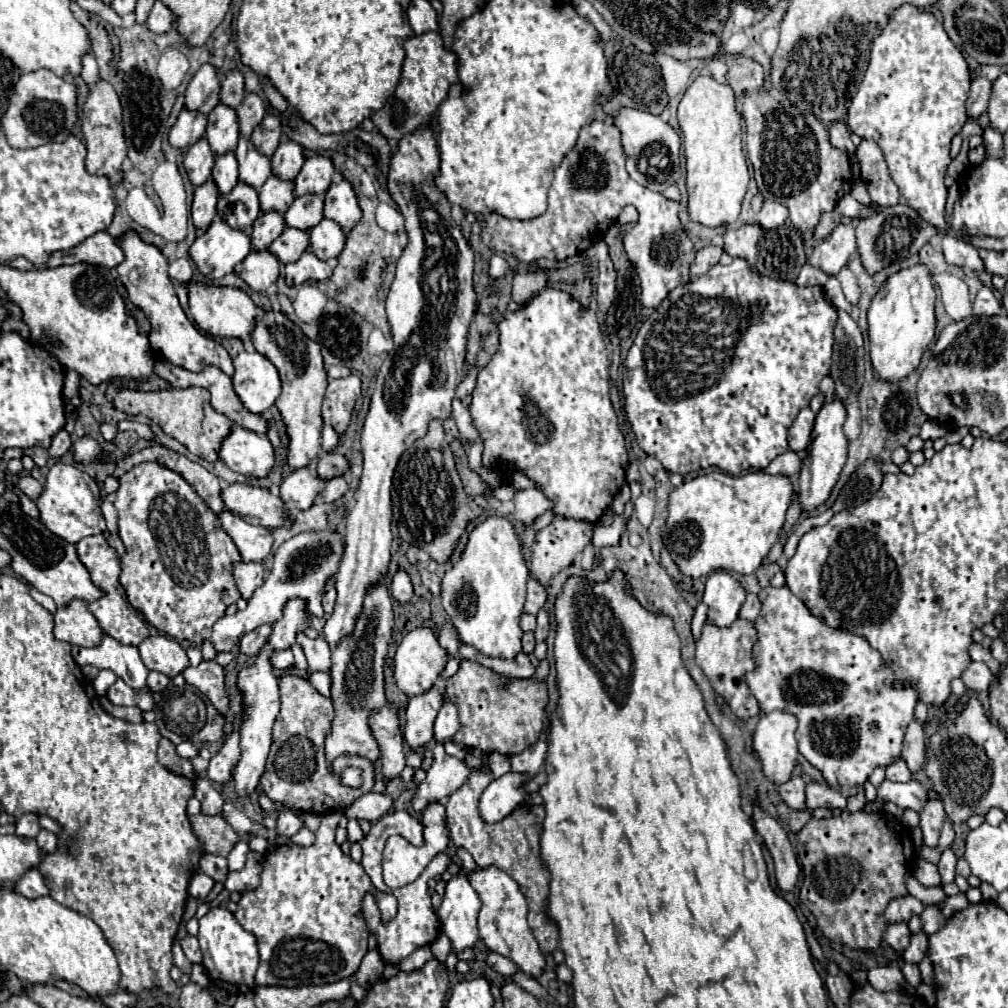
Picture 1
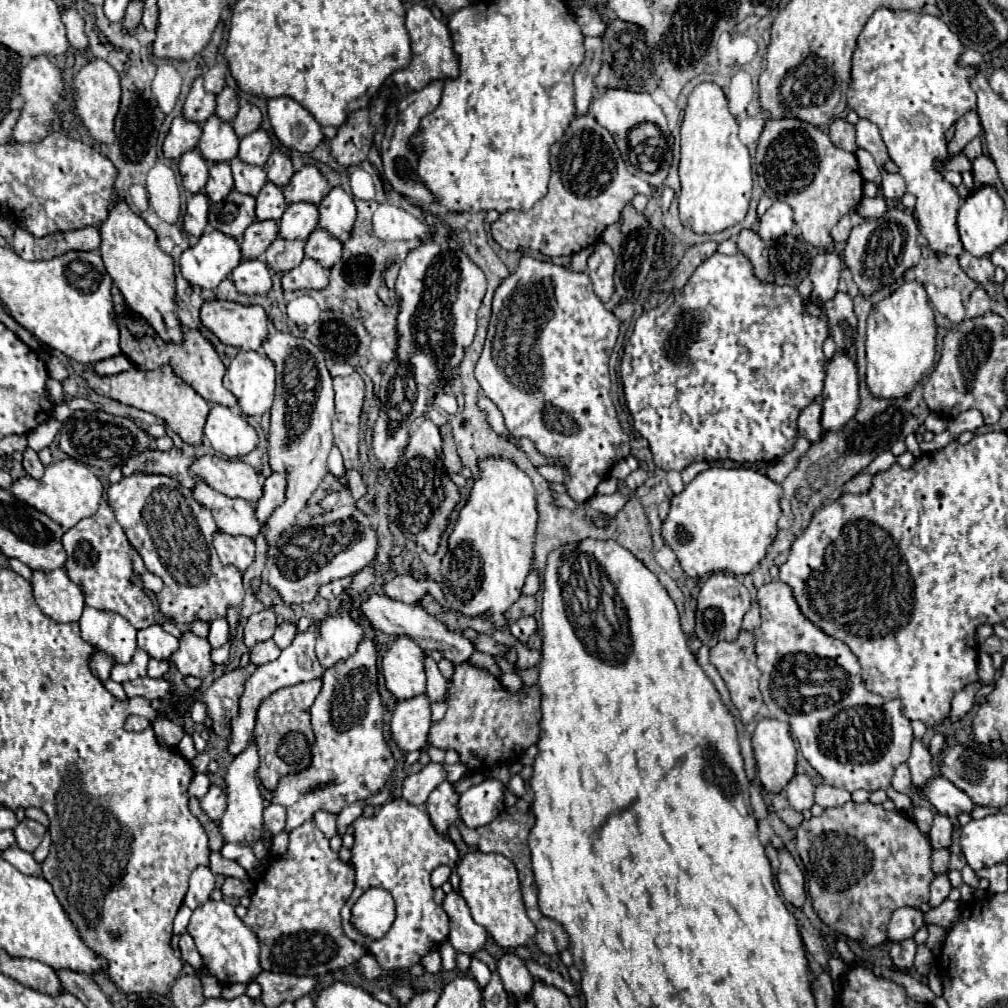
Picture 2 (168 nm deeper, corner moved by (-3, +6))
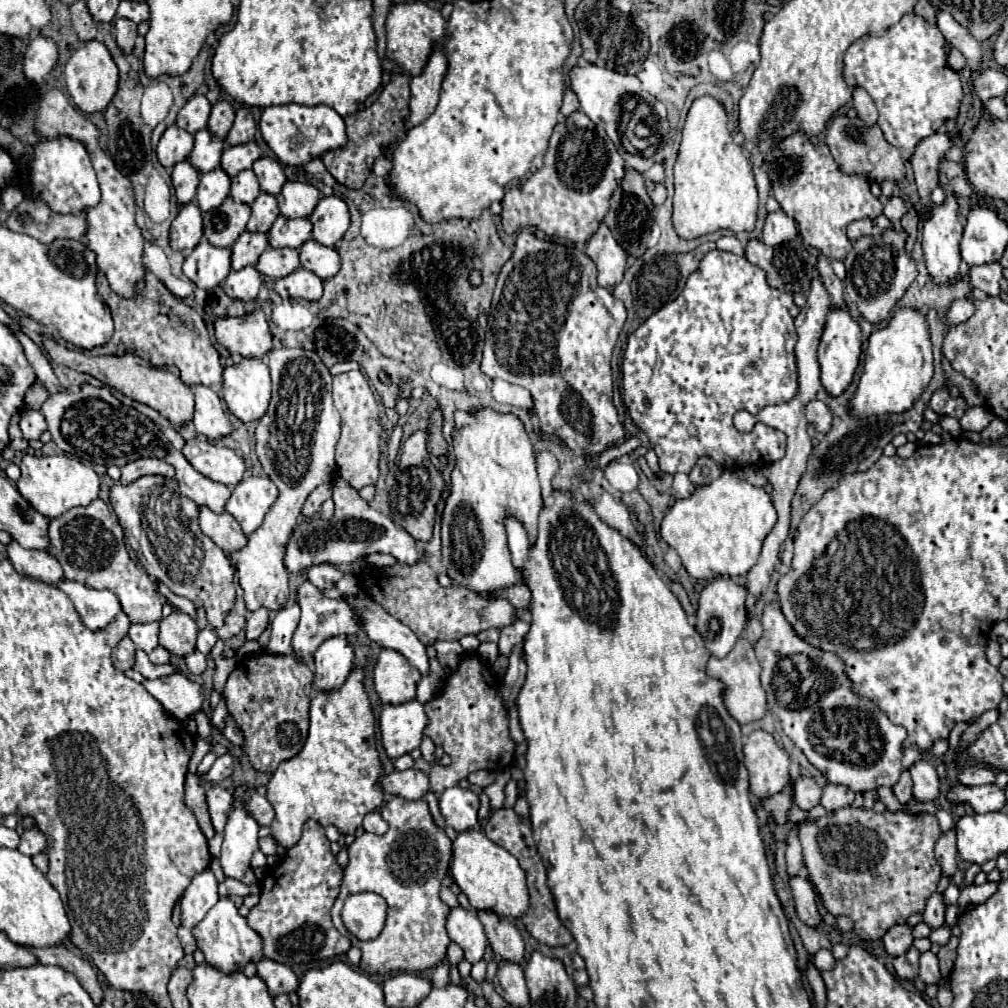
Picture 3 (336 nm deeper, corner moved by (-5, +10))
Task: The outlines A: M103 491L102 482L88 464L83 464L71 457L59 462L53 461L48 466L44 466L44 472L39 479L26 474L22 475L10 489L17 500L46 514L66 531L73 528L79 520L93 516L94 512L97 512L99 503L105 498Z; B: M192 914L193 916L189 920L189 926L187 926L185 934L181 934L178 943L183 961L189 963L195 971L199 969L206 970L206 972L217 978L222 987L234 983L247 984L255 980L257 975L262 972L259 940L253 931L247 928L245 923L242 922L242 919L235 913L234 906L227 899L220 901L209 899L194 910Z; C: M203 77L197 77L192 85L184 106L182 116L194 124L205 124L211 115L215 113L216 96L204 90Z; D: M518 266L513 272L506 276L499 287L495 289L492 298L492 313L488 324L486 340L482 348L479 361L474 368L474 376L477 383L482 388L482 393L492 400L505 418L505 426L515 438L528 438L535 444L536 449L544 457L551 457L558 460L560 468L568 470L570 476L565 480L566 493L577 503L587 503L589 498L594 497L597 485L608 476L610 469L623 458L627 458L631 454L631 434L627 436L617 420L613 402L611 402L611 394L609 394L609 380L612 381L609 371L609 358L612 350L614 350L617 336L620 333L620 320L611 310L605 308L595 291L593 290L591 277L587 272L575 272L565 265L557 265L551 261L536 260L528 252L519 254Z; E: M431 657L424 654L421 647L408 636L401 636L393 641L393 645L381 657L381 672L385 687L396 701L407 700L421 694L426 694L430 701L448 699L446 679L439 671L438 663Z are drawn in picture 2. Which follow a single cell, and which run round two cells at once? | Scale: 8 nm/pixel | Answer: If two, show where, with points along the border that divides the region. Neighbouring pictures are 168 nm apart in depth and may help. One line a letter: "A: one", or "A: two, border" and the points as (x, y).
A: one
B: two, border (186, 932), (194, 941), (194, 946), (201, 958), (202, 968)
C: one
D: one
E: two, border (425, 654), (421, 660), (425, 674), (425, 693)

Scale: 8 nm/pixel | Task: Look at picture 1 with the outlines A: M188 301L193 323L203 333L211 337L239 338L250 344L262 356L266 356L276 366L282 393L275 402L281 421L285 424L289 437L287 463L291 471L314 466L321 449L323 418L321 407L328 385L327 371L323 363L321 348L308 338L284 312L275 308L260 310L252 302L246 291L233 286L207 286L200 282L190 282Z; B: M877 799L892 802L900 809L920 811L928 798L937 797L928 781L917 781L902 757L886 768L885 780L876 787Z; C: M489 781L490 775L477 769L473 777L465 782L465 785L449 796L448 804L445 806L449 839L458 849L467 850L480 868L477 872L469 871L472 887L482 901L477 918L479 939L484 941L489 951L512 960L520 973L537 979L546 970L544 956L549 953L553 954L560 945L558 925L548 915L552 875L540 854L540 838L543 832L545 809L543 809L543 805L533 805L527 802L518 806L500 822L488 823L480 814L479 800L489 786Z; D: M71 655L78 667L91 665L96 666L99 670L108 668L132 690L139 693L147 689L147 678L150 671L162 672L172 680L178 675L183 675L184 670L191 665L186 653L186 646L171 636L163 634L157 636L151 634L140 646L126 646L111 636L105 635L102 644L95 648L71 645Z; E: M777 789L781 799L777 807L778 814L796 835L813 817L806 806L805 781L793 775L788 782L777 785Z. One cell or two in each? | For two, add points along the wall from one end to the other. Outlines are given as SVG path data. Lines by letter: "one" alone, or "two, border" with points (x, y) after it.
A: two, border (258, 311), (250, 332), (250, 343)
B: two, border (913, 778), (907, 781), (885, 779)
C: two, border (480, 869), (493, 865), (502, 869), (517, 884), (527, 902), (527, 924), (545, 954)
D: two, border (137, 646), (141, 661), (151, 670)
E: two, border (781, 801), (794, 809), (806, 808)

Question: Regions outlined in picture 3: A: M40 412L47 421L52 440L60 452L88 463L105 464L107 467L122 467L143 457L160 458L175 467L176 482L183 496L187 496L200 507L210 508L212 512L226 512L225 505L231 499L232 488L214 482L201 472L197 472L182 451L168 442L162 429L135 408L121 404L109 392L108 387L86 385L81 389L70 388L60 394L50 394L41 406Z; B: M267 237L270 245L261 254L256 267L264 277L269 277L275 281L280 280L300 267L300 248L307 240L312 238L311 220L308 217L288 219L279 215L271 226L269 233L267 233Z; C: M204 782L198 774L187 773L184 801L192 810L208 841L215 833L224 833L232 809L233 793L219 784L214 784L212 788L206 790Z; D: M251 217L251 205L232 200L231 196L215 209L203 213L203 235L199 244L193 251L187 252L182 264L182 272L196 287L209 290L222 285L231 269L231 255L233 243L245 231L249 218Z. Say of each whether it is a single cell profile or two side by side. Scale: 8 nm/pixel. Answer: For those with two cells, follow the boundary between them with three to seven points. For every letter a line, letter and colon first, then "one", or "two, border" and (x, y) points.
A: one
B: two, border (270, 244), (272, 247), (294, 247), (299, 251)
C: two, border (206, 790), (207, 810), (215, 832)
D: two, border (204, 239), (216, 246), (229, 248)

